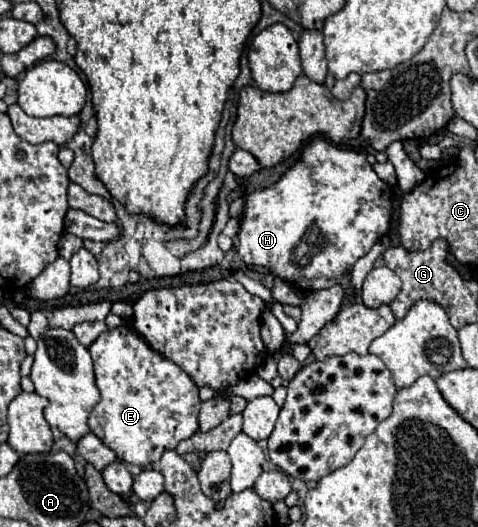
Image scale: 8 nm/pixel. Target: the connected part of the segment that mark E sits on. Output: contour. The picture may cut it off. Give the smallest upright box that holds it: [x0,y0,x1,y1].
[88,327,200,467]

